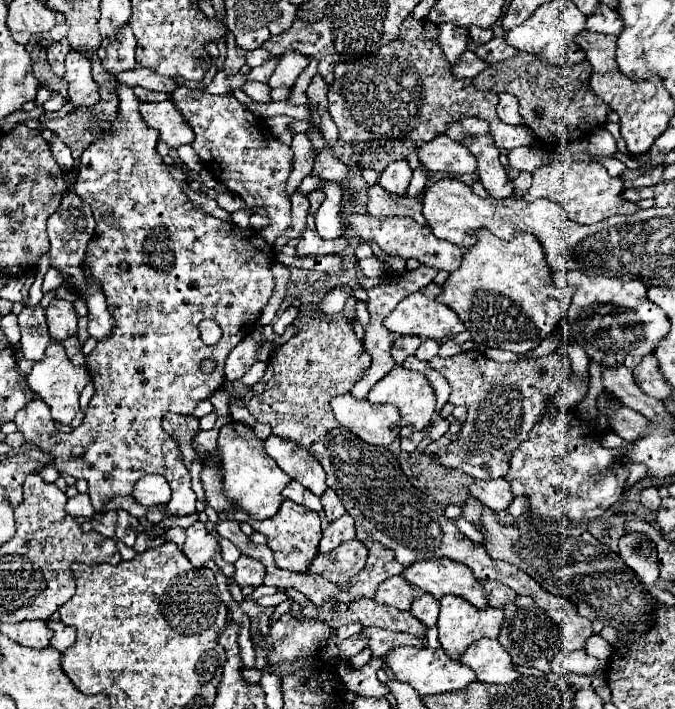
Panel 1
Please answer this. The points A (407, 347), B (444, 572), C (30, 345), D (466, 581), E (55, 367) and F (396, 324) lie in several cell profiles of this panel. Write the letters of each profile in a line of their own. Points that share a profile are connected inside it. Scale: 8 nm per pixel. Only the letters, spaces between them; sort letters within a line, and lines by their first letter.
A
B D
C
E
F

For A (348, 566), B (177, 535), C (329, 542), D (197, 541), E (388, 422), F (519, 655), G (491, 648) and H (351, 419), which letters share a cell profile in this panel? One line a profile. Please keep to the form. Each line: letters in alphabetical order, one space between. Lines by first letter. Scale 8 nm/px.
A
B
C
D
E H
F
G

